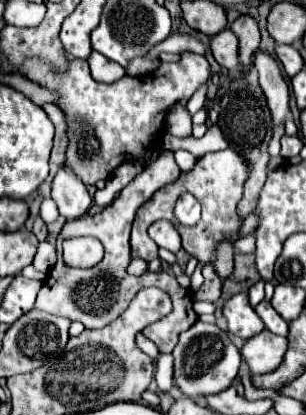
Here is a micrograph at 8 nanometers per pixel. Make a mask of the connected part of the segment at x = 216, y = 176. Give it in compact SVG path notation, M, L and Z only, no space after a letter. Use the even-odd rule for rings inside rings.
M231 148L227 150L219 150L213 154L205 154L191 172L181 172L181 176L163 186L161 190L157 190L135 214L135 222L133 222L133 230L131 230L131 254L141 256L149 262L149 250L147 250L147 228L155 222L155 220L169 220L173 222L173 226L177 228L177 232L181 232L183 238L183 248L191 254L197 256L201 262L213 262L213 246L221 240L231 240L235 242L239 236L239 226L241 222L237 222L237 214L235 214L235 206L241 200L241 186L247 178L249 170L245 166L245 162L241 162L239 154ZM189 192L199 201L202 207L202 216L197 226L193 228L183 228L175 216L173 216L173 206L175 200L179 198L179 194Z

